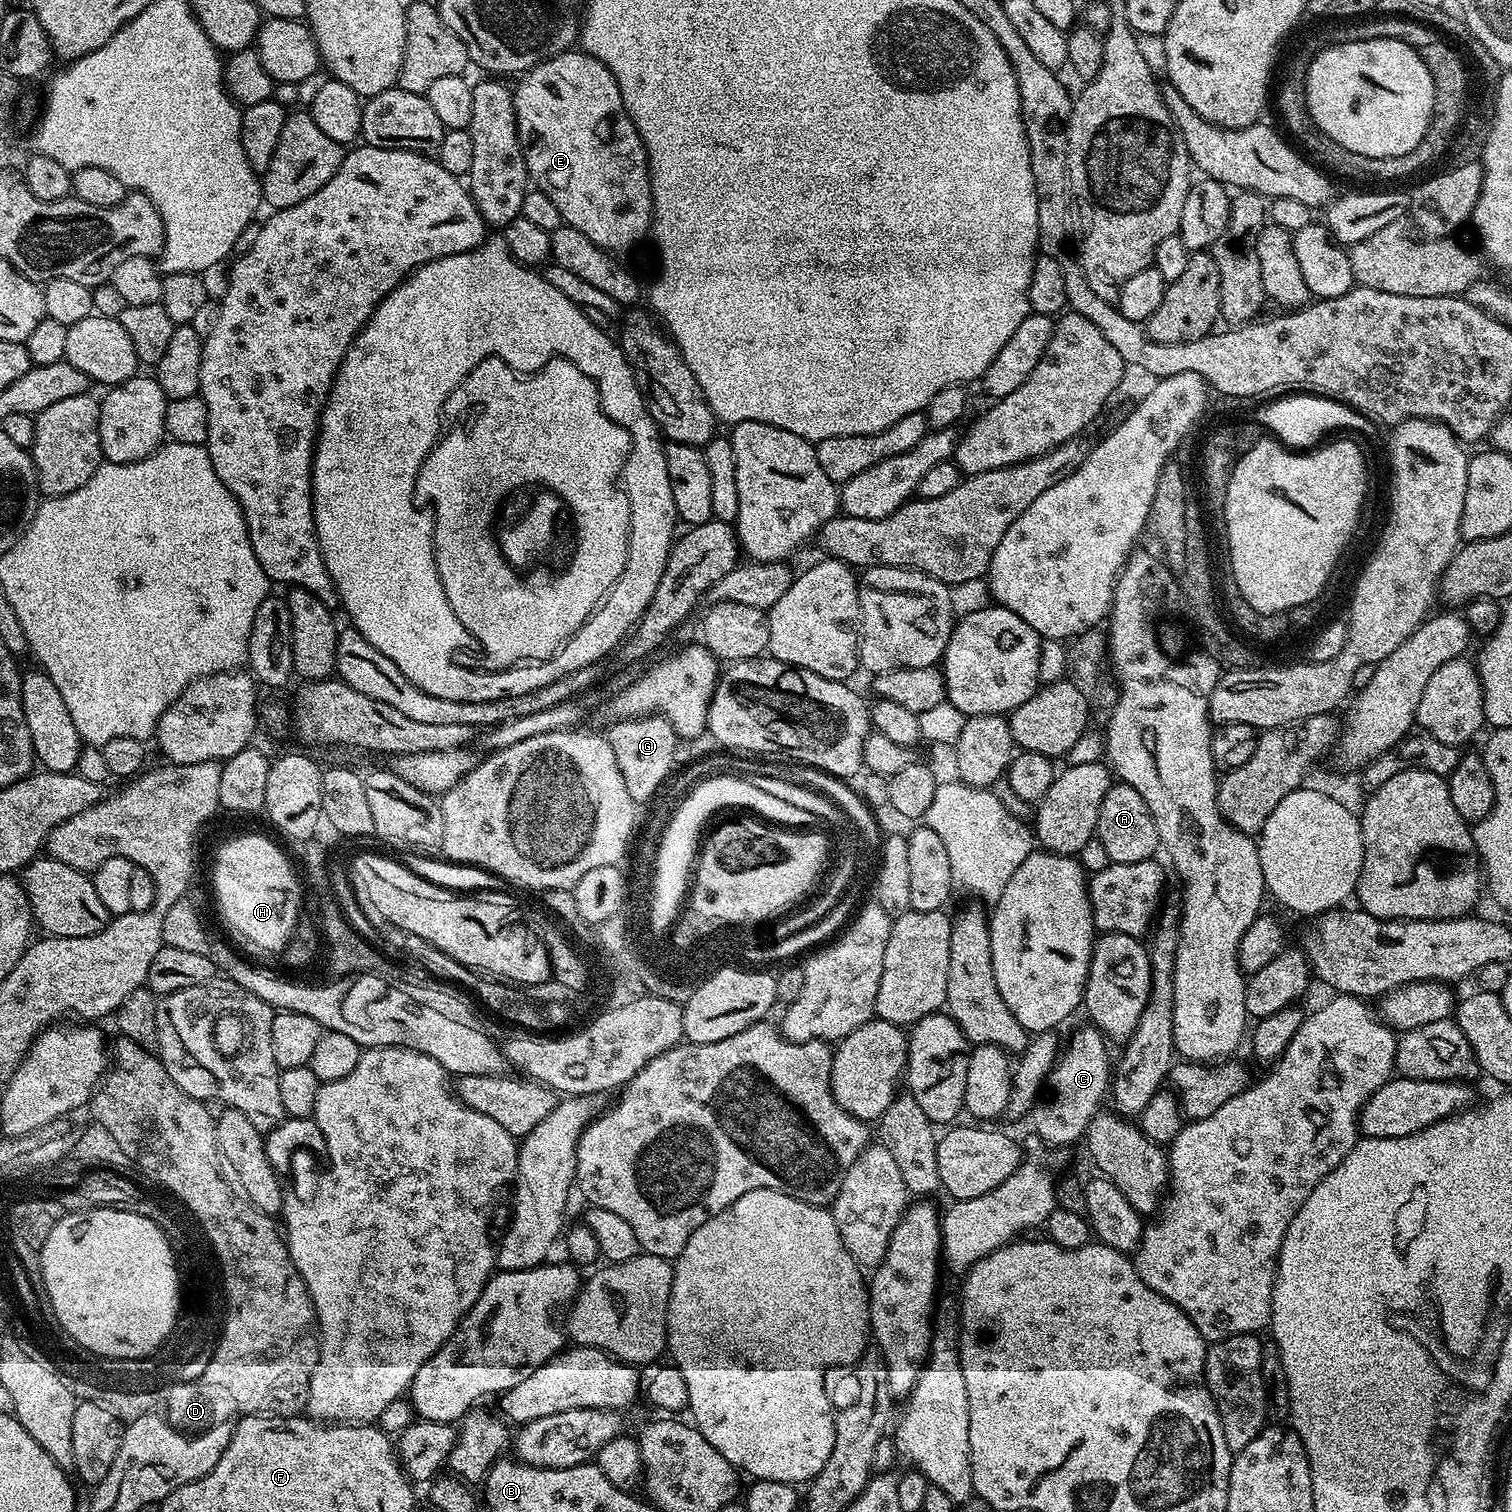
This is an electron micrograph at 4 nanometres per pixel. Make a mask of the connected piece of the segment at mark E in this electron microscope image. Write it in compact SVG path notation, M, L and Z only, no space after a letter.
M569 50L535 64L517 80L520 81L514 84L512 105L524 164L531 183L558 206L561 221L613 254L624 254L620 252L647 241L653 217L648 152L622 102L622 90L618 90L614 74L589 52Z

